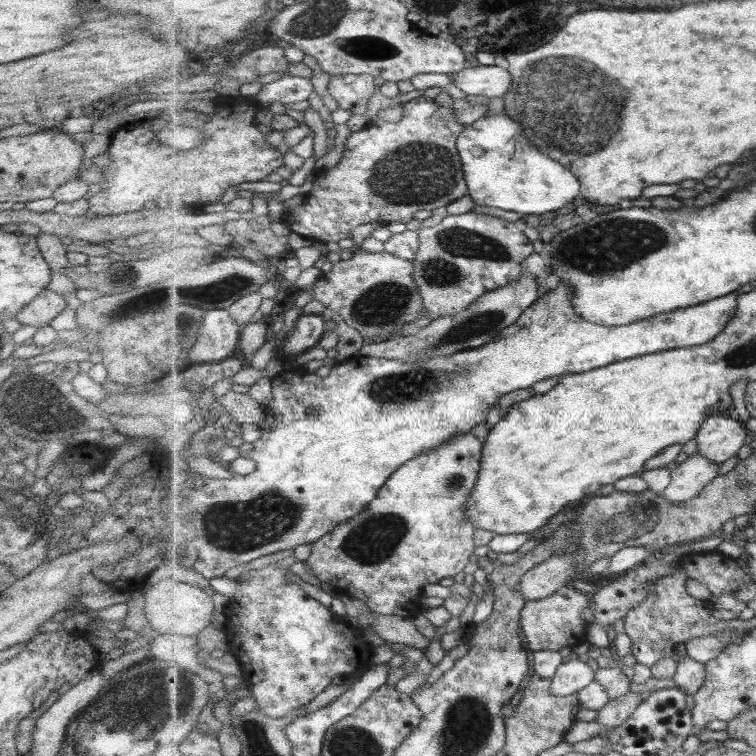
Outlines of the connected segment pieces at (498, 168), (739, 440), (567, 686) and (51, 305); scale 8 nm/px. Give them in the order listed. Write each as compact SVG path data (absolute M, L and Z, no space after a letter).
M504 112L482 117L469 125L459 138L459 150L465 163L470 196L478 205L519 214L542 215L576 203L583 183L562 162L534 148L524 134L525 127Z
M714 411L698 433L698 452L722 465L726 460L734 458L752 436L746 423L735 413Z
M569 660L562 664L558 675L553 679L553 694L557 696L568 696L580 693L588 688L590 684L597 681L597 672L582 660Z
M44 289L33 298L22 310L18 311L15 319L21 325L44 327L62 312L67 306L62 294Z

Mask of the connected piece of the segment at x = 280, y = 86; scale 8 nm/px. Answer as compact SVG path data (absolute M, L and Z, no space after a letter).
M286 74L277 81L263 85L254 102L261 108L270 108L276 102L285 105L310 100L314 92L316 90L311 79Z

